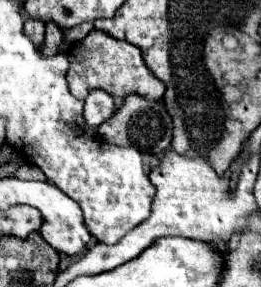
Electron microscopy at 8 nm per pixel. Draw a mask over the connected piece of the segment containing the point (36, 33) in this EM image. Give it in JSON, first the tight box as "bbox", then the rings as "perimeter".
{"bbox":[23,19,45,49],"perimeter":[[[27,19],[23,33],[33,41],[33,45],[37,49],[43,47],[43,43],[45,43],[45,23],[39,23],[37,19]]]}

